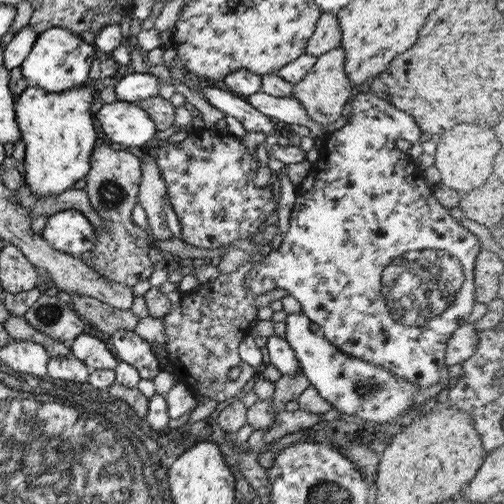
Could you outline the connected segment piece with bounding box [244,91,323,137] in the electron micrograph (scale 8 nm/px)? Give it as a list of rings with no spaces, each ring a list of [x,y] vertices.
[[[258,91],[244,99],[253,110],[261,112],[267,118],[275,118],[287,125],[295,124],[307,127],[312,137],[319,136],[323,132],[323,126],[313,122],[311,118],[307,118],[299,100],[291,95],[285,96],[285,98],[275,98],[275,96],[267,96]]]

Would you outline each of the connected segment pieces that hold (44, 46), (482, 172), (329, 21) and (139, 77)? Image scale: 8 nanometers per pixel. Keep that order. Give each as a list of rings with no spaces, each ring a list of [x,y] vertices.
[[[48,28],[36,35],[28,55],[21,62],[21,78],[25,78],[29,87],[41,88],[45,92],[63,92],[81,87],[88,78],[87,72],[95,51],[94,43],[85,43],[66,28]]]
[[[461,123],[439,135],[435,145],[433,166],[440,174],[439,185],[447,186],[453,190],[465,191],[481,186],[491,179],[491,160],[499,150],[497,133],[481,125]]]
[[[322,12],[314,31],[306,42],[304,52],[311,56],[321,56],[324,52],[339,46],[340,28],[335,13]]]
[[[130,73],[120,77],[113,88],[115,100],[137,103],[157,95],[161,88],[159,78],[150,73]]]

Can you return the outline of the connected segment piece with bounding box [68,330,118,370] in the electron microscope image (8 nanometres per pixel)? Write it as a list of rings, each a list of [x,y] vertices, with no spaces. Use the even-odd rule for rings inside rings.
[[[88,330],[76,336],[68,349],[70,356],[83,361],[88,370],[114,370],[118,363],[107,346],[100,339],[91,335]]]

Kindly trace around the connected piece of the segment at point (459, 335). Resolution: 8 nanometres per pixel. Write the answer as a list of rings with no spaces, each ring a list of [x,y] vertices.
[[[464,322],[463,326],[453,331],[453,334],[446,340],[444,361],[447,366],[460,364],[467,360],[476,349],[478,343],[478,332],[471,324]]]

